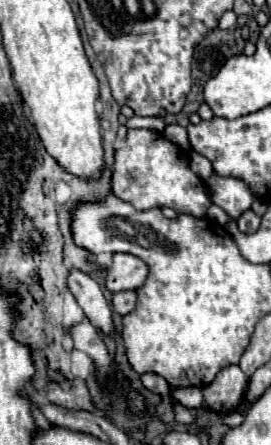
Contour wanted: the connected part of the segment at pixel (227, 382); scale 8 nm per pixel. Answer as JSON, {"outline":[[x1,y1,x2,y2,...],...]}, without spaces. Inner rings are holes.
{"outline":[[229,365,217,373,213,383,203,387,205,403,215,413,229,413,235,411,245,395,247,389,247,375,239,369,239,365]]}

